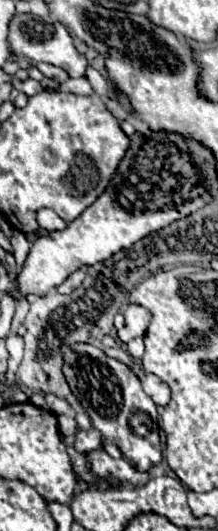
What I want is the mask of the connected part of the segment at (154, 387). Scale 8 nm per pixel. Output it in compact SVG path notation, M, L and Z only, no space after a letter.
M144 375L142 387L156 405L166 405L170 401L170 387L164 381L160 381L156 375Z

